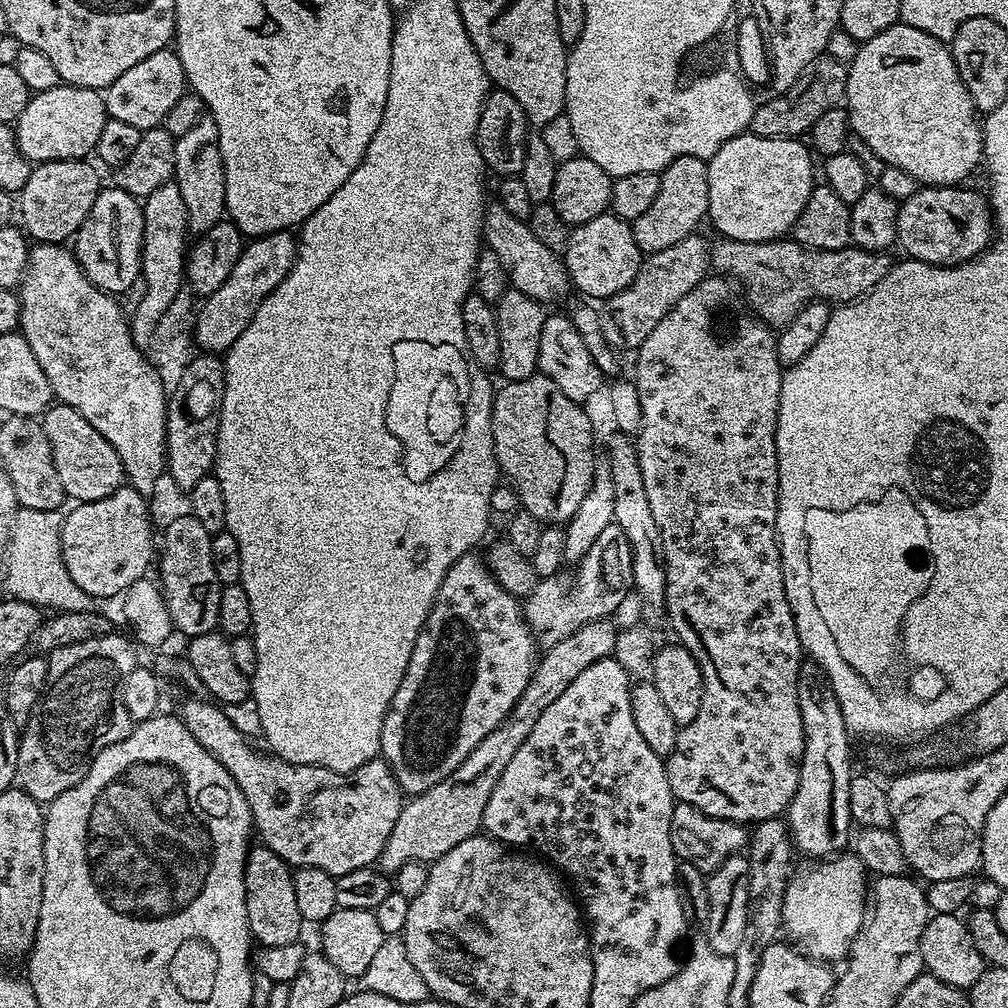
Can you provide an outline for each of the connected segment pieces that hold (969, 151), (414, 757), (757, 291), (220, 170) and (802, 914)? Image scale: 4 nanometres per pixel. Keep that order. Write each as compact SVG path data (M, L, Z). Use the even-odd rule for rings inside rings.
M897 22L890 25L886 30L882 30L882 34L863 41L857 47L856 56L852 59L852 63L847 65L848 85L844 94L848 109L848 123L854 135L862 138L862 142L866 142L866 146L870 146L870 150L874 150L874 154L878 154L878 158L882 158L885 165L898 166L898 170L906 170L906 174L910 174L915 178L917 185L960 186L967 181L964 179L975 170L976 163L978 165L981 163L984 154L984 134L981 121L977 119L978 113L974 102L970 98L970 94L958 74L958 66L952 57L951 47L945 41L943 44L938 37L932 35L931 31L923 32L909 24Z
M470 551L462 558L458 558L458 562L454 562L454 566L450 566L450 570L446 572L446 578L442 578L442 586L438 590L434 606L430 610L430 614L414 642L414 650L410 654L410 662L406 666L406 674L402 674L402 682L398 686L398 690L388 707L386 718L382 722L380 756L388 764L388 769L392 771L394 778L399 782L401 793L407 794L409 797L414 797L426 790L430 790L430 786L438 786L438 782L442 782L451 772L458 770L458 766L462 766L462 762L466 762L470 750L474 750L503 720L508 719L518 702L518 698L522 698L526 686L536 672L538 663L538 652L536 654L536 651L538 651L538 645L536 637L532 635L532 631L528 629L528 623L524 620L524 609L521 601L506 590L502 590L500 583L492 577L492 572L488 569L485 557L476 555L475 551Z
M723 238L717 241L710 248L711 267L733 281L748 284L748 298L756 307L755 315L776 330L789 324L804 307L816 300L836 306L859 300L886 278L894 263L893 257L884 252L867 252L865 248L855 246L823 252L817 248L805 248L792 238L757 244Z
M205 114L187 134L175 137L174 183L182 190L182 202L186 206L186 222L189 233L199 238L225 219L226 170L222 166L222 150L218 126L211 114Z
M840 854L817 864L817 868L789 879L783 894L782 926L789 941L805 956L821 962L843 961L865 922L870 880L864 863L852 854Z

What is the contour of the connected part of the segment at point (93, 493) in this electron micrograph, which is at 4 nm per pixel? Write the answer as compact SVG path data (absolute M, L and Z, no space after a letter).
M59 402L49 404L42 414L42 423L50 442L50 454L54 454L54 470L58 470L58 479L69 501L98 502L98 498L106 498L122 487L126 477L114 446L110 446L110 442L106 442L106 438L102 438L102 434L74 410L74 406Z

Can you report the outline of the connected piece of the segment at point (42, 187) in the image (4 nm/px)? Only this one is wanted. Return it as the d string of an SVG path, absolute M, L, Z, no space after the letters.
M87 159L46 160L31 169L26 184L18 193L18 220L33 241L63 245L75 237L102 187L100 176L96 173L97 165L88 163L92 162Z

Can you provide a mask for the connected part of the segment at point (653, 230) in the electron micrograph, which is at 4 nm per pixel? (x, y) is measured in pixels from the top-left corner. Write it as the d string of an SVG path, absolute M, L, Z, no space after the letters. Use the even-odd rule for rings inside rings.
M693 156L674 158L660 173L658 198L642 214L642 218L631 221L634 242L638 242L641 253L651 254L667 250L682 238L693 235L700 223L705 223L710 202L708 161Z

